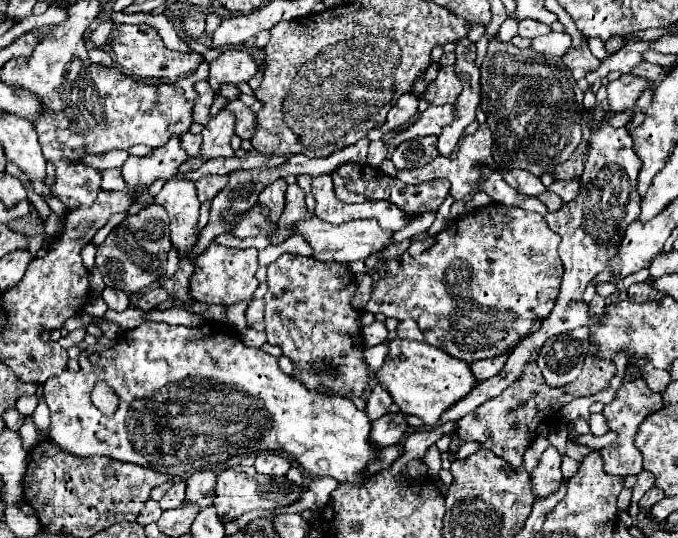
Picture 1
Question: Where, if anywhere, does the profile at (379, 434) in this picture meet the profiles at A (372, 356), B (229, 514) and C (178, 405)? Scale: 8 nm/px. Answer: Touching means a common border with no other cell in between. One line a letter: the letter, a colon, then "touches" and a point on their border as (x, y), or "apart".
A: apart
B: apart
C: touches (370, 440)

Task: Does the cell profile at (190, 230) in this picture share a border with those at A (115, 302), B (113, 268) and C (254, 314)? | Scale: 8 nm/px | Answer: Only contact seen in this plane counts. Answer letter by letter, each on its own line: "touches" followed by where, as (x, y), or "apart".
A: apart
B: touches (167, 221)
C: apart

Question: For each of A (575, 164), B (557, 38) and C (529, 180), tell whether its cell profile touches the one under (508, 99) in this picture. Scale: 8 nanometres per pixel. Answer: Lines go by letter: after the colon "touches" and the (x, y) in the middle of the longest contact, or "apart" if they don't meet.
A: touches (568, 157)
B: touches (543, 53)
C: touches (523, 169)

